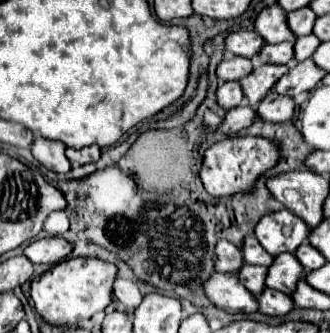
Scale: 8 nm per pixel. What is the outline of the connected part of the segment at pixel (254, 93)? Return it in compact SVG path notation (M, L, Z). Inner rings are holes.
M261 65L261 67L255 67L247 77L243 77L239 81L241 83L241 89L243 89L243 95L247 97L247 103L251 107L257 107L257 101L261 101L261 97L265 97L265 93L287 71L289 71L287 65Z

